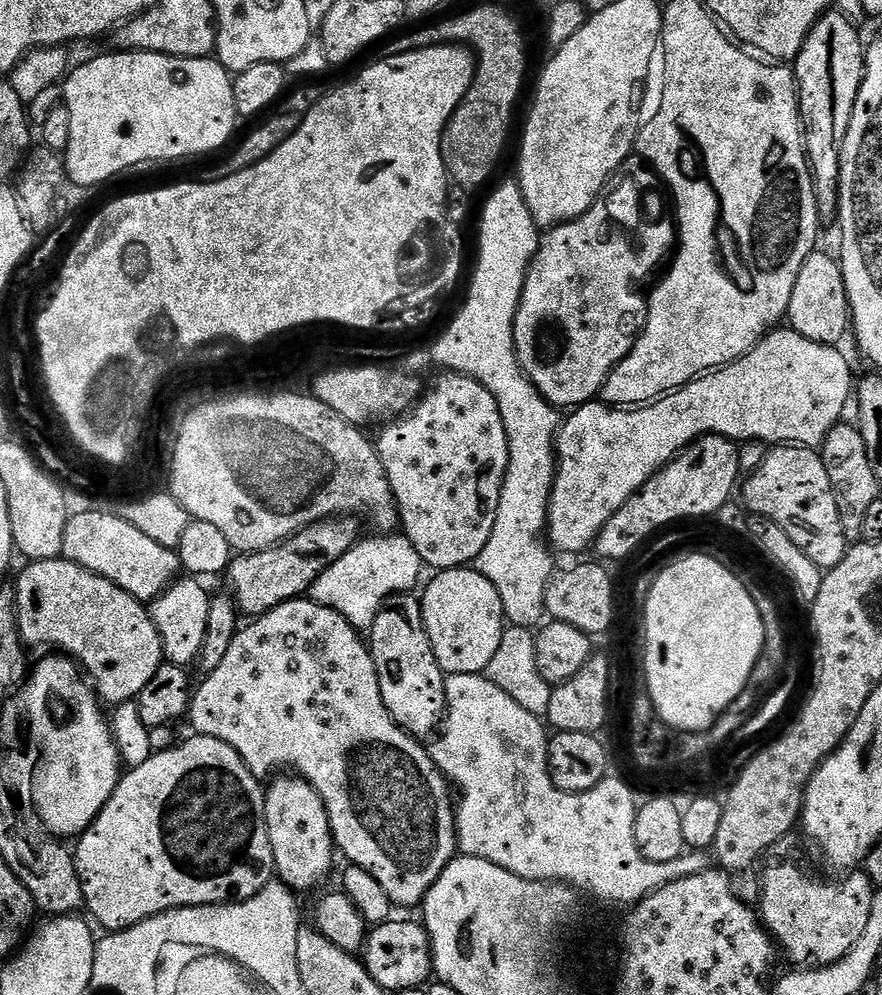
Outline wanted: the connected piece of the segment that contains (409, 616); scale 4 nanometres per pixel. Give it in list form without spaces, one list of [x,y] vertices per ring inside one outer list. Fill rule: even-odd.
[[[401,594],[392,596],[385,602],[384,609],[380,611],[370,629],[370,647],[386,710],[390,710],[398,727],[409,732],[411,736],[425,738],[424,736],[428,735],[431,737],[441,727],[446,715],[446,674],[440,669],[438,658],[434,658],[432,643],[426,634],[420,600],[414,597],[412,594]]]

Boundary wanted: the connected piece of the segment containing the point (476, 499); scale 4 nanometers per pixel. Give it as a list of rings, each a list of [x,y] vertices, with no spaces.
[[[445,371],[432,384],[432,393],[421,395],[415,405],[403,413],[399,418],[392,418],[387,421],[389,424],[380,432],[380,437],[375,437],[374,447],[380,455],[382,466],[388,475],[388,481],[396,495],[396,506],[400,513],[399,527],[403,535],[407,536],[412,544],[412,551],[417,557],[420,556],[432,567],[432,570],[443,570],[446,568],[463,568],[471,565],[482,554],[486,542],[490,542],[490,530],[494,530],[494,522],[498,514],[498,502],[502,482],[506,478],[506,466],[510,458],[510,446],[506,438],[506,426],[502,426],[502,414],[498,411],[498,402],[494,402],[494,394],[469,376],[459,376],[456,372]]]

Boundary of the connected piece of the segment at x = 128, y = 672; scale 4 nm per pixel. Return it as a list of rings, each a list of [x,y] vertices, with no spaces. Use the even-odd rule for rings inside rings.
[[[63,558],[33,560],[27,567],[14,581],[18,626],[25,645],[29,649],[59,650],[75,660],[90,677],[97,697],[105,705],[135,701],[140,692],[146,690],[146,682],[150,682],[150,678],[158,674],[161,664],[165,663],[162,638],[145,601],[134,598],[114,582]]]

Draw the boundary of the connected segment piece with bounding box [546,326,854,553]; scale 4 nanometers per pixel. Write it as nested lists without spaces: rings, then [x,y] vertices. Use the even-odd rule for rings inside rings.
[[[787,326],[777,327],[768,333],[763,340],[759,340],[752,349],[749,350],[742,358],[738,358],[733,364],[725,364],[724,367],[705,372],[703,376],[697,376],[696,379],[690,381],[689,384],[682,388],[677,388],[675,392],[670,392],[666,396],[653,400],[650,404],[637,406],[634,408],[618,408],[609,406],[603,402],[589,402],[581,404],[579,408],[571,413],[572,416],[563,421],[560,425],[560,431],[556,437],[556,477],[552,483],[552,493],[548,499],[548,526],[546,529],[547,539],[550,541],[551,547],[557,553],[560,552],[584,552],[595,545],[598,534],[606,526],[606,522],[610,522],[610,518],[614,518],[614,514],[618,514],[618,510],[622,510],[622,506],[630,499],[635,492],[640,491],[644,484],[649,480],[655,472],[661,472],[666,465],[675,460],[684,449],[702,439],[704,436],[725,436],[727,440],[743,442],[748,440],[761,440],[762,443],[769,446],[783,446],[786,444],[795,444],[801,448],[819,449],[823,445],[826,434],[838,423],[841,423],[844,407],[849,407],[850,397],[854,392],[854,376],[852,380],[852,368],[848,365],[846,357],[840,353],[839,347],[830,344],[819,344],[818,342],[810,342],[810,338],[802,338],[802,334],[798,334]]]

